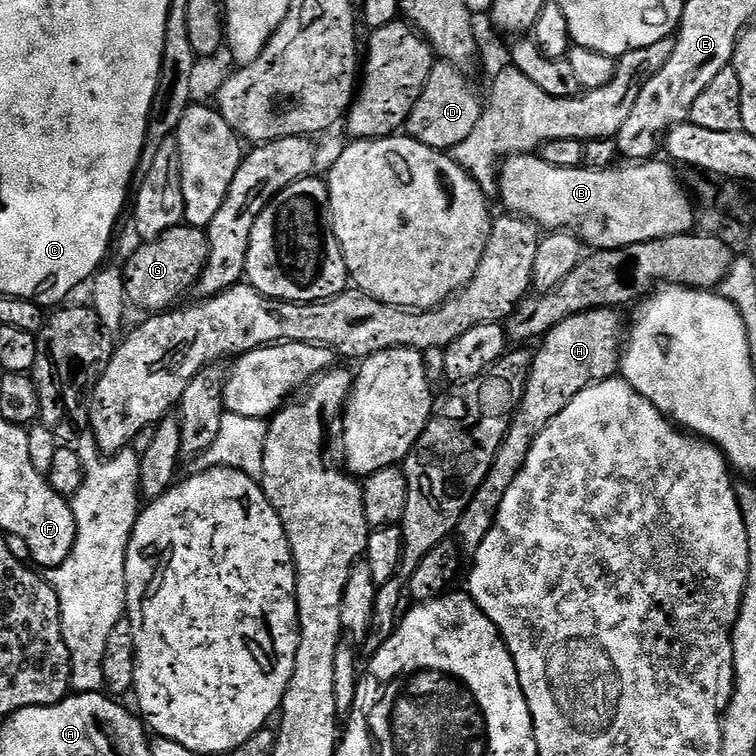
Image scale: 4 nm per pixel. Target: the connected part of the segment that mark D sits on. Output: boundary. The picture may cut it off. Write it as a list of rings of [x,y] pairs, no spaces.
[[[447,62],[433,63],[424,89],[412,107],[412,113],[406,118],[407,135],[413,136],[418,142],[422,142],[431,148],[441,150],[455,150],[478,126],[482,105],[476,88],[464,77],[463,67]]]

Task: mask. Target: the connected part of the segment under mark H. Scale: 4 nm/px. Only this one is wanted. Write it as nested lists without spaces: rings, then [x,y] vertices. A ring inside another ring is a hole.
[[[591,308],[589,312],[574,314],[558,322],[554,330],[539,341],[540,349],[535,349],[524,397],[512,416],[506,438],[502,438],[502,446],[498,446],[490,474],[482,478],[482,486],[478,486],[474,498],[470,498],[470,506],[466,506],[466,514],[462,514],[456,527],[454,536],[461,553],[475,554],[484,541],[484,535],[492,529],[502,498],[510,482],[514,482],[522,470],[536,436],[542,434],[549,422],[562,414],[562,410],[566,410],[566,406],[575,396],[582,394],[582,390],[617,375],[622,355],[620,314],[615,308]]]

